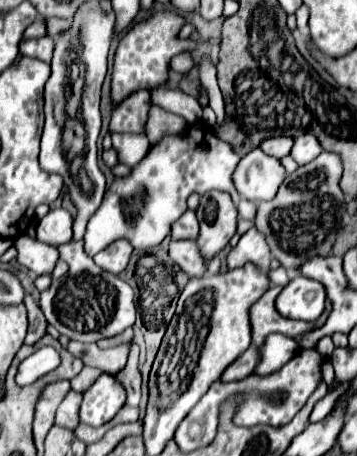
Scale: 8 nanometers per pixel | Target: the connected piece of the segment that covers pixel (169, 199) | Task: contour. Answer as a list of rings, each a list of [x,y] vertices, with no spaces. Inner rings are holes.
[[[203,121],[187,123],[187,129],[179,135],[165,133],[159,143],[151,145],[151,151],[131,167],[129,175],[115,177],[107,189],[101,207],[91,217],[85,231],[87,255],[97,255],[117,239],[127,239],[133,249],[157,247],[169,235],[171,223],[187,211],[185,201],[191,193],[225,191],[231,195],[233,203],[239,203],[239,193],[231,179],[239,159],[233,147],[217,139],[213,127]]]

